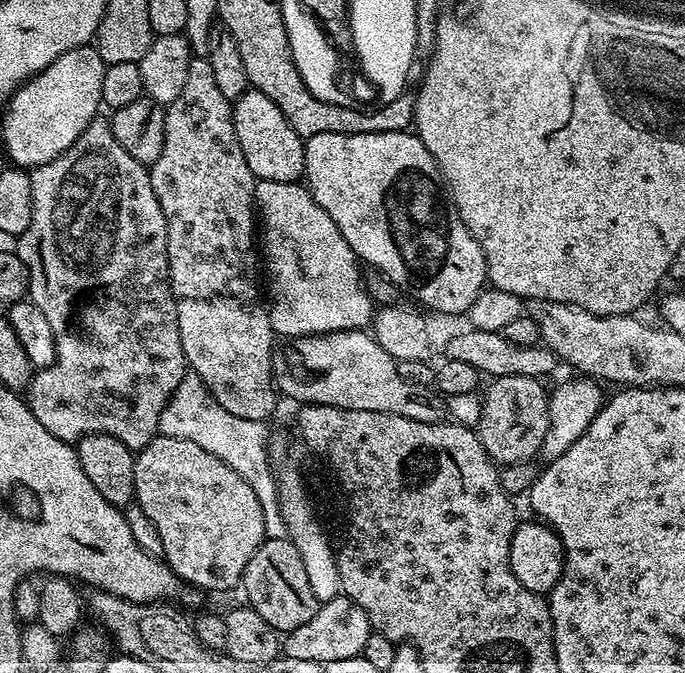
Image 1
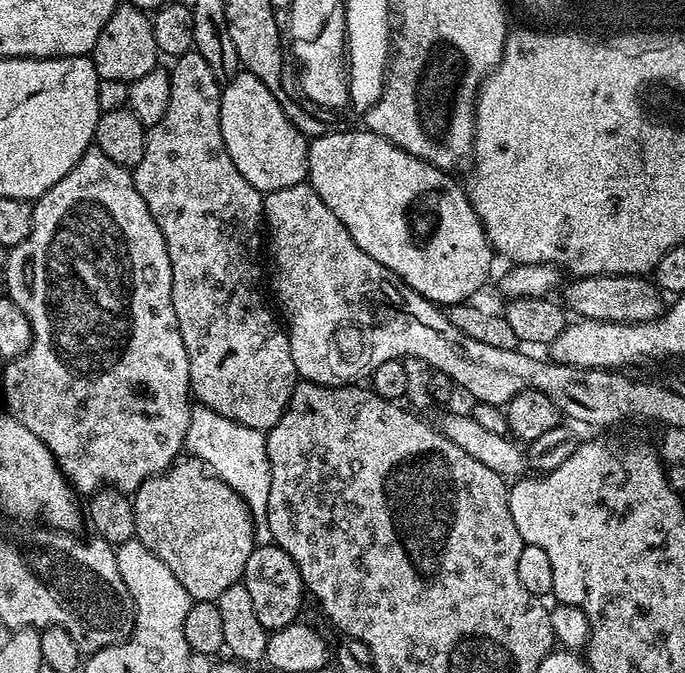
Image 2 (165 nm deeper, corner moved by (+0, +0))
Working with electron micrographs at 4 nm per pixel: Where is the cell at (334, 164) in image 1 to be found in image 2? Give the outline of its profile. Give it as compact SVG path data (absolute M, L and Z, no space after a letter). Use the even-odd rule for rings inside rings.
M329 130L323 136L315 137L308 145L308 180L312 189L318 194L318 198L322 198L322 202L326 202L326 206L330 206L330 210L334 210L334 218L338 218L338 222L342 222L342 226L346 226L350 238L354 238L354 242L358 242L358 246L362 250L366 250L366 254L370 254L370 258L374 258L374 262L382 262L382 266L389 268L399 280L410 285L417 294L425 296L433 304L441 306L471 301L472 295L488 280L488 271L492 268L494 249L492 243L488 241L484 227L480 224L480 219L476 217L476 211L472 209L472 203L468 200L467 191L462 187L461 181L459 184L452 177L455 175L449 174L445 169L435 168L430 162L394 146L378 134L367 130L359 130L360 132L336 131L340 130Z

